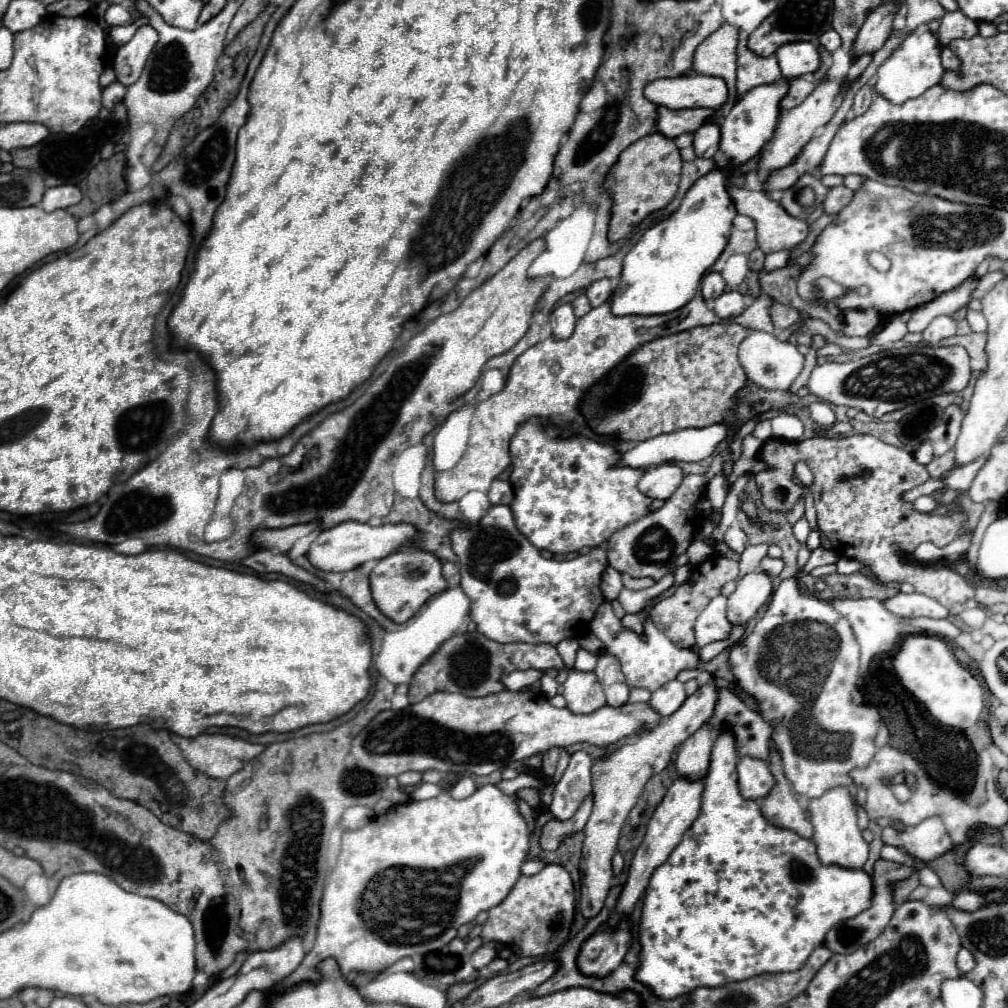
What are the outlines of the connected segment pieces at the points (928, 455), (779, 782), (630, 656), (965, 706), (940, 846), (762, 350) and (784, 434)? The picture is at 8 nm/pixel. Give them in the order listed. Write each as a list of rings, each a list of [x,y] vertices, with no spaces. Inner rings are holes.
[[[923,441],[919,447],[915,447],[913,457],[917,459],[917,463],[927,465],[927,463],[933,459],[933,449],[931,449],[931,443],[929,443],[929,441]]]
[[[773,743],[769,745],[769,753],[769,769],[775,777],[775,785],[763,799],[761,809],[765,811],[765,817],[771,823],[777,823],[777,827],[789,827],[791,831],[797,831],[797,835],[809,839],[813,835],[813,825],[807,819],[797,795],[793,793],[789,781],[783,775],[781,755]]]
[[[603,601],[597,609],[597,615],[593,617],[591,631],[595,637],[599,637],[605,643],[605,649],[615,655],[621,661],[621,669],[627,677],[629,687],[645,687],[649,691],[657,691],[667,681],[675,679],[679,671],[683,669],[695,669],[697,667],[697,653],[693,649],[681,649],[675,647],[665,633],[661,633],[649,619],[645,623],[645,635],[633,635],[633,631],[621,631],[621,623],[615,617],[611,603]]]
[[[907,635],[893,657],[893,667],[901,685],[911,691],[939,723],[967,729],[979,721],[985,709],[985,691],[979,679],[953,657],[943,639],[931,635]]]
[[[929,817],[917,827],[909,827],[905,831],[895,831],[893,827],[885,827],[881,833],[883,843],[905,847],[905,851],[919,861],[933,861],[937,855],[943,855],[953,847],[943,821],[939,817]]]
[[[751,331],[739,345],[739,363],[747,377],[797,377],[803,369],[805,357],[795,343],[779,341],[773,333]]]
[[[781,413],[770,420],[772,428],[772,437],[783,439],[783,441],[801,441],[803,439],[803,423],[797,415],[787,415]]]

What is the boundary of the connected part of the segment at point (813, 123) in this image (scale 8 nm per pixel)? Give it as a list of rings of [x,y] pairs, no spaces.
[[[825,81],[825,83],[821,83],[819,87],[815,87],[815,91],[813,91],[801,105],[793,107],[793,109],[785,115],[785,119],[777,125],[775,135],[767,141],[767,145],[765,145],[763,151],[761,151],[763,157],[759,159],[759,167],[757,167],[757,177],[759,177],[761,183],[767,181],[773,171],[779,171],[779,169],[787,167],[787,165],[793,161],[793,157],[795,157],[795,155],[807,145],[807,141],[815,135],[815,131],[831,121],[831,117],[835,115],[837,107],[841,105],[843,95],[845,95],[843,83],[845,83],[845,81]]]

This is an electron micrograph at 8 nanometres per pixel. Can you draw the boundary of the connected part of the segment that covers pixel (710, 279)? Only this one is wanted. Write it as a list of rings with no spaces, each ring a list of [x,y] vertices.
[[[707,273],[703,277],[703,281],[701,281],[701,293],[703,293],[705,301],[717,299],[723,291],[725,291],[725,281],[723,281],[721,273]]]

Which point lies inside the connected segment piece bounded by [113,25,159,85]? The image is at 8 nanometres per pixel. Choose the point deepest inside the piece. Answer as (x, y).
(130, 59)

